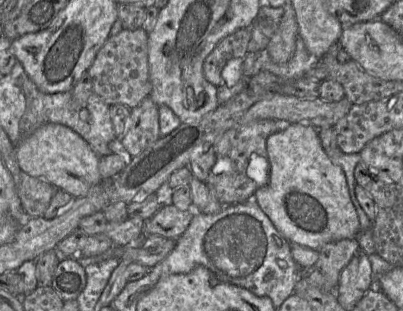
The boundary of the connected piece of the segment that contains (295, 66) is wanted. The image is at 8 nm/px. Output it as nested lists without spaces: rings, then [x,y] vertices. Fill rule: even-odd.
[[[300,34],[296,40],[295,53],[286,63],[277,64],[270,60],[267,50],[263,50],[259,54],[261,70],[266,70],[283,81],[295,81],[303,77],[312,65],[315,65],[319,60],[308,52]]]

